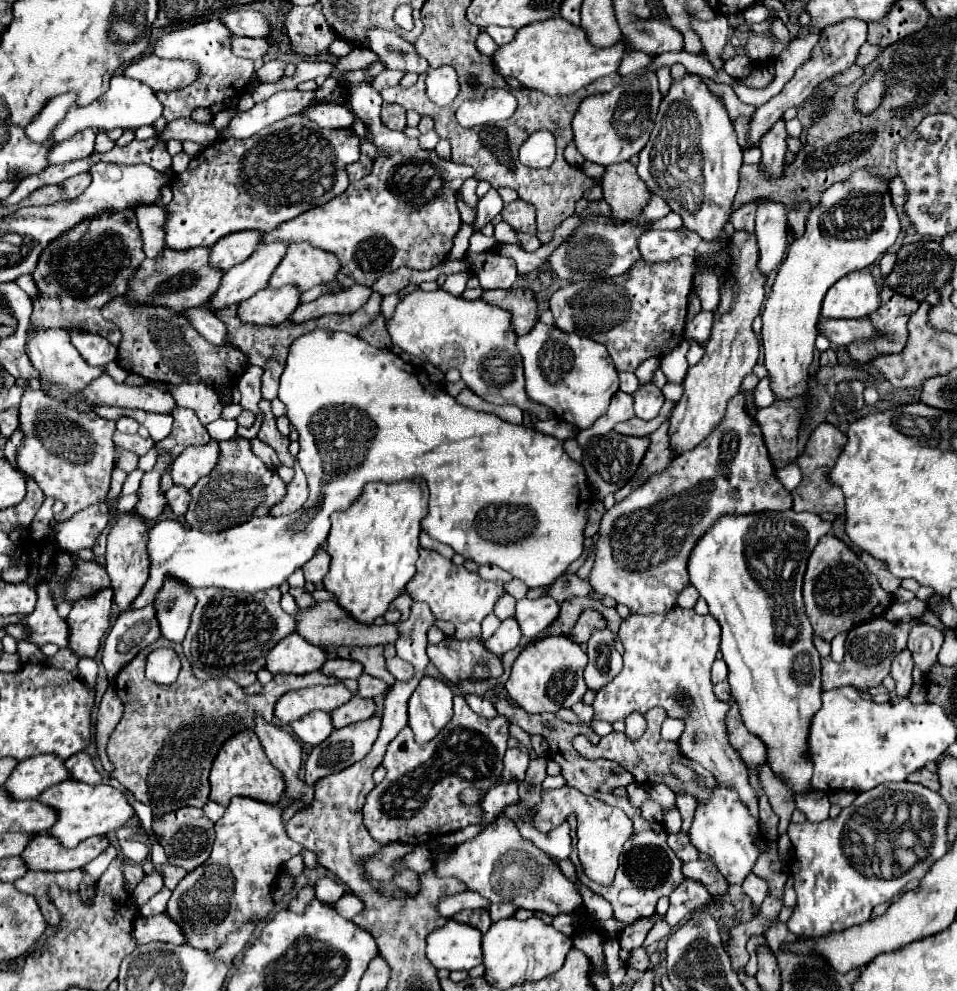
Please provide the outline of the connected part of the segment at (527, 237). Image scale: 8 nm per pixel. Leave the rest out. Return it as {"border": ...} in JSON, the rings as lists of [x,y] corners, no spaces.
{"border":[[[519,233],[518,239],[525,251],[535,251],[542,245],[536,235]]]}

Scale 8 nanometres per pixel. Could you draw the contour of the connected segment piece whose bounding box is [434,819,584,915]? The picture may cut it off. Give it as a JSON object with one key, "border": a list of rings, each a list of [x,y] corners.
{"border":[[[498,819],[496,825],[484,829],[472,841],[458,845],[446,861],[436,861],[434,869],[438,875],[460,877],[470,891],[480,893],[490,903],[512,903],[546,915],[576,915],[584,907],[580,893],[562,875],[556,861],[524,839],[510,819]]]}

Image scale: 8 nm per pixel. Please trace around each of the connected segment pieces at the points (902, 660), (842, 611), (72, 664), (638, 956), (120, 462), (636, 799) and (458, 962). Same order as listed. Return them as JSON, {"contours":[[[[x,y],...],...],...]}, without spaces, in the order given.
{"contours":[[[[908,649],[902,651],[900,655],[896,655],[896,659],[892,661],[890,675],[896,681],[896,695],[898,697],[906,699],[910,689],[912,689],[912,685],[914,685],[912,683],[912,667],[914,667],[914,663],[912,663],[912,655],[910,655]]],[[[824,535],[814,547],[804,577],[804,605],[806,615],[814,627],[814,635],[824,641],[832,641],[838,633],[846,633],[852,627],[880,617],[894,601],[894,595],[886,593],[876,575],[864,565],[864,561],[836,535]]],[[[62,647],[54,657],[48,659],[48,663],[50,663],[52,667],[60,667],[60,669],[72,671],[72,669],[76,669],[76,665],[78,665],[78,657],[76,657],[76,653],[74,653],[70,647]]],[[[640,947],[636,951],[632,951],[632,961],[630,967],[636,967],[638,971],[646,971],[650,967],[650,955]]],[[[115,445],[115,465],[126,473],[138,468],[139,456]]],[[[630,783],[630,785],[626,787],[626,791],[628,791],[628,797],[632,799],[632,803],[634,803],[636,807],[644,805],[644,803],[646,803],[646,799],[650,799],[648,791],[644,789],[644,785],[638,785],[638,783]]],[[[454,919],[432,931],[426,943],[426,955],[436,969],[468,971],[482,963],[482,933]]]]}

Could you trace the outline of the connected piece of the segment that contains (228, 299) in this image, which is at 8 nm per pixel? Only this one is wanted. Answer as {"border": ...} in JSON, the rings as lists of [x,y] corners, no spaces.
{"border":[[[264,243],[240,265],[224,273],[224,279],[212,297],[212,307],[228,307],[252,297],[256,291],[268,287],[270,275],[284,259],[290,243]]]}

